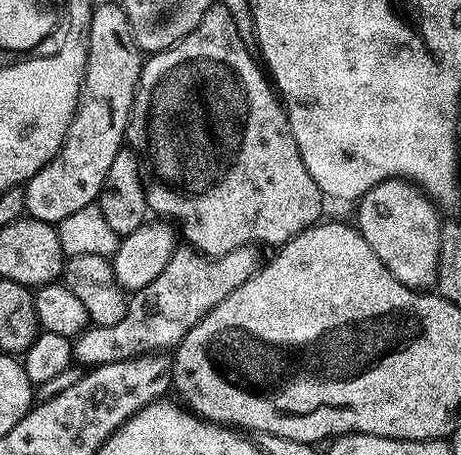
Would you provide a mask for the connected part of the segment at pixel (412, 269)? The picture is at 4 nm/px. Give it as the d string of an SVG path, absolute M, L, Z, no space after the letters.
M384 180L377 184L367 195L361 197L357 208L355 227L361 237L375 250L375 258L387 266L387 270L400 284L414 290L429 290L436 285L437 267L439 266L439 246L441 245L442 217L437 217L434 201L430 200L420 187L407 180Z

